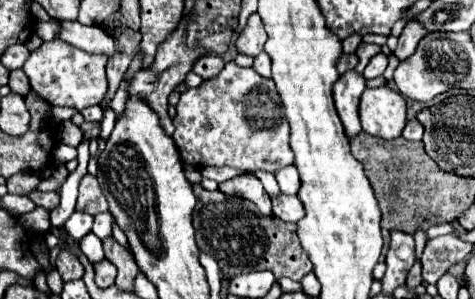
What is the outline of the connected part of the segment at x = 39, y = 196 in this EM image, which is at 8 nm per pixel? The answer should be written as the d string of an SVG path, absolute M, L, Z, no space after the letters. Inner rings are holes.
M31 190L29 194L27 194L27 198L31 198L33 202L35 202L35 206L43 206L43 208L47 208L47 210L53 210L53 206L57 206L57 202L59 202L59 196L57 196L57 192L41 192L41 190Z

